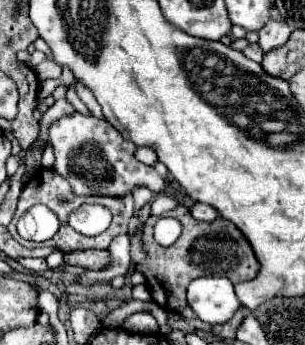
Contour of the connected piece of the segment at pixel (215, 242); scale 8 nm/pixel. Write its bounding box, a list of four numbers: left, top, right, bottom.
[136,205,260,311]

